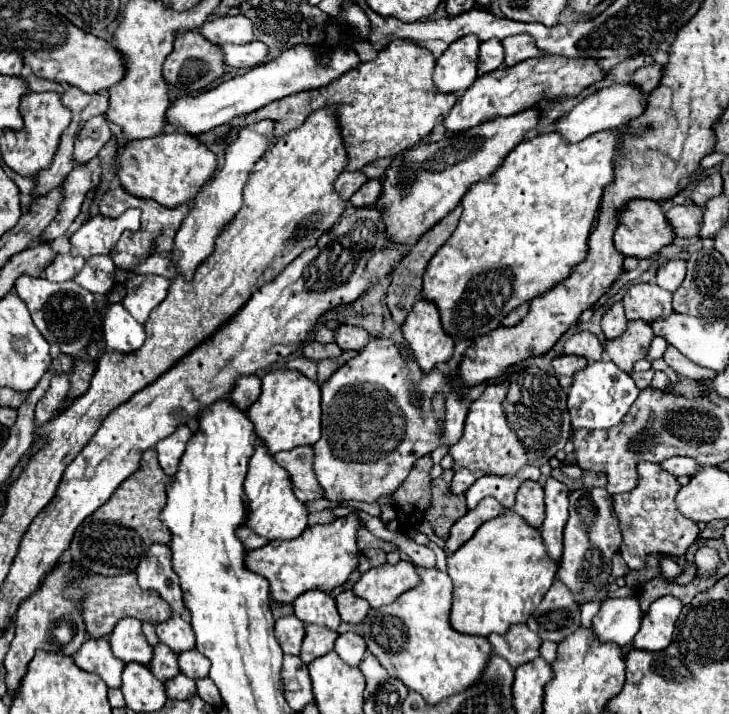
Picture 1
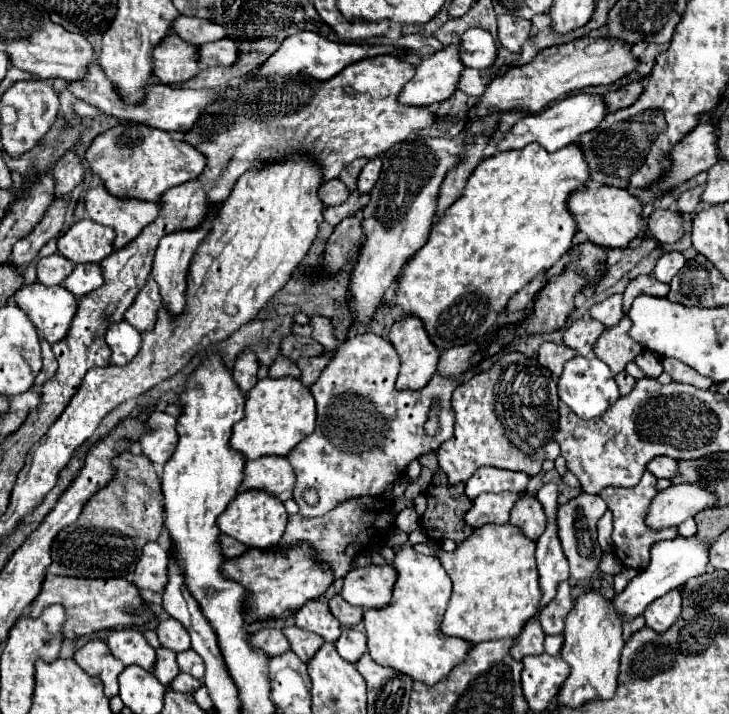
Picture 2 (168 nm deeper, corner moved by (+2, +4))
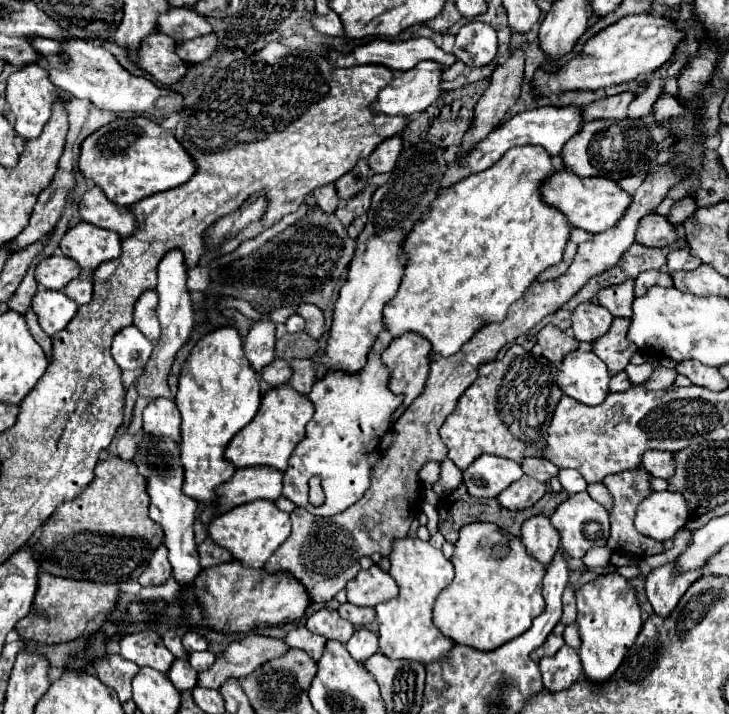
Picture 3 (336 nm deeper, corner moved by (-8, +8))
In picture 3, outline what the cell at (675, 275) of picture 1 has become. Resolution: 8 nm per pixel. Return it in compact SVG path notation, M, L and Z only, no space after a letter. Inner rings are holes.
M682 248L682 250L672 250L672 252L668 254L666 268L668 268L668 272L672 274L672 272L678 272L678 270L694 270L694 268L698 268L700 264L702 264L700 258L694 258L686 248Z

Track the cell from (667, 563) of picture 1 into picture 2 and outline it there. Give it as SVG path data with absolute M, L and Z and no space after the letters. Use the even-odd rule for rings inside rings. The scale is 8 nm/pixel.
M676 536L672 540L664 540L664 542L654 544L652 546L652 560L650 560L648 568L640 570L638 576L634 576L630 580L626 590L614 598L614 608L622 616L628 616L628 618L640 616L652 600L664 596L666 592L670 592L674 588L684 586L690 578L706 574L708 572L708 548L710 548L710 542L700 540L698 536L688 536L688 538Z

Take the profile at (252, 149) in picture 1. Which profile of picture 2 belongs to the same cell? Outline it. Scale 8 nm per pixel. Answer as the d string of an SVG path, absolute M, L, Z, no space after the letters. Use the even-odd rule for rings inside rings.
M214 208L210 212L210 218L196 230L180 230L180 232L172 232L168 236L164 236L160 240L160 246L156 250L156 256L154 256L154 264L152 264L152 276L160 288L160 296L162 296L162 302L164 306L170 310L172 316L180 316L184 306L186 306L186 296L184 296L184 290L186 290L186 274L188 274L188 266L190 266L190 260L194 256L194 250L198 248L198 242L202 242L202 236L206 236L206 228L210 228L210 222L214 220L214 214L218 214L218 210Z

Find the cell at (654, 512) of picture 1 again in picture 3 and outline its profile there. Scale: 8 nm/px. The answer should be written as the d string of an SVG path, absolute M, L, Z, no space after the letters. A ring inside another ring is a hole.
M636 468L636 470L626 470L614 476L604 478L604 486L610 490L610 494L614 496L614 508L610 512L610 524L612 524L612 532L610 532L610 540L608 540L608 548L612 548L614 552L622 552L626 556L632 558L648 558L654 554L664 552L664 544L656 542L654 538L648 538L644 534L640 534L634 528L634 516L636 516L636 508L640 506L640 502L652 492L650 486L650 474L644 468Z

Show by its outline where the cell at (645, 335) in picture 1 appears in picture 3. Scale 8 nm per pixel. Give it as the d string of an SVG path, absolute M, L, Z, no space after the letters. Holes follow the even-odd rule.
M614 318L612 328L592 344L594 354L606 362L610 376L616 376L618 372L622 372L630 362L632 354L638 352L636 346L628 342L628 336L626 336L628 326L630 326L630 318Z

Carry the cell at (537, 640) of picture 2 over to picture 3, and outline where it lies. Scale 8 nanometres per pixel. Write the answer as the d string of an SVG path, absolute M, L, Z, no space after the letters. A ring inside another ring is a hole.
M558 622L558 624L554 626L552 634L548 634L546 642L544 642L540 648L536 648L536 650L532 652L532 660L534 660L534 662L538 662L538 660L540 660L540 658L544 658L544 656L554 656L554 654L564 646L562 630L564 630L564 624L562 624L562 622Z

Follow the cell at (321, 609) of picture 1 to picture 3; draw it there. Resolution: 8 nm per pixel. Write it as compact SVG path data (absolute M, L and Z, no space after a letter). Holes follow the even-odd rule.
M322 608L322 610L314 612L306 620L306 628L314 634L320 634L328 640L338 640L342 644L346 644L354 632L354 626L348 620L340 618L340 614L330 608Z

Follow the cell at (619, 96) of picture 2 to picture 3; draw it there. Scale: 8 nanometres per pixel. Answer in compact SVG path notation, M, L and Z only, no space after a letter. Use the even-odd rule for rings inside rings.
M622 92L616 96L606 96L600 98L588 106L582 108L582 116L586 122L590 120L600 120L600 118L612 118L612 120L622 120L626 118L628 106L632 104L632 100L636 98L634 92Z

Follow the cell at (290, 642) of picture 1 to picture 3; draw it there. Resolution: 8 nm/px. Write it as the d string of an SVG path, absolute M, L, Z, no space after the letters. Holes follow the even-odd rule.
M250 634L242 640L234 640L214 662L212 668L198 674L198 686L220 688L230 676L244 678L264 662L280 658L288 650L288 644L278 638Z

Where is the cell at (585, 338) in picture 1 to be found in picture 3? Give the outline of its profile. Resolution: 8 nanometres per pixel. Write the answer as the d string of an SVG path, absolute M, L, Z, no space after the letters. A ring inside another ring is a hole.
M584 302L572 314L574 338L578 342L592 344L594 340L598 340L600 336L604 336L610 330L612 320L614 318L612 318L612 314L606 308L598 306L598 304Z

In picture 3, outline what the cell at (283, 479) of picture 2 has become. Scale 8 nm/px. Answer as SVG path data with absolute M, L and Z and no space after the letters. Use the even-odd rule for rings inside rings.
M250 466L236 470L236 476L220 486L218 496L218 514L232 510L238 504L252 502L258 498L264 500L278 500L282 496L284 486L284 472L268 470L268 466Z

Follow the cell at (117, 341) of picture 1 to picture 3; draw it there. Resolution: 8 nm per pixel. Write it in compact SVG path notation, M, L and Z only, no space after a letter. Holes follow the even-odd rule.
M128 326L114 336L112 342L112 358L122 370L138 370L144 368L150 360L154 344L136 330L136 326Z

